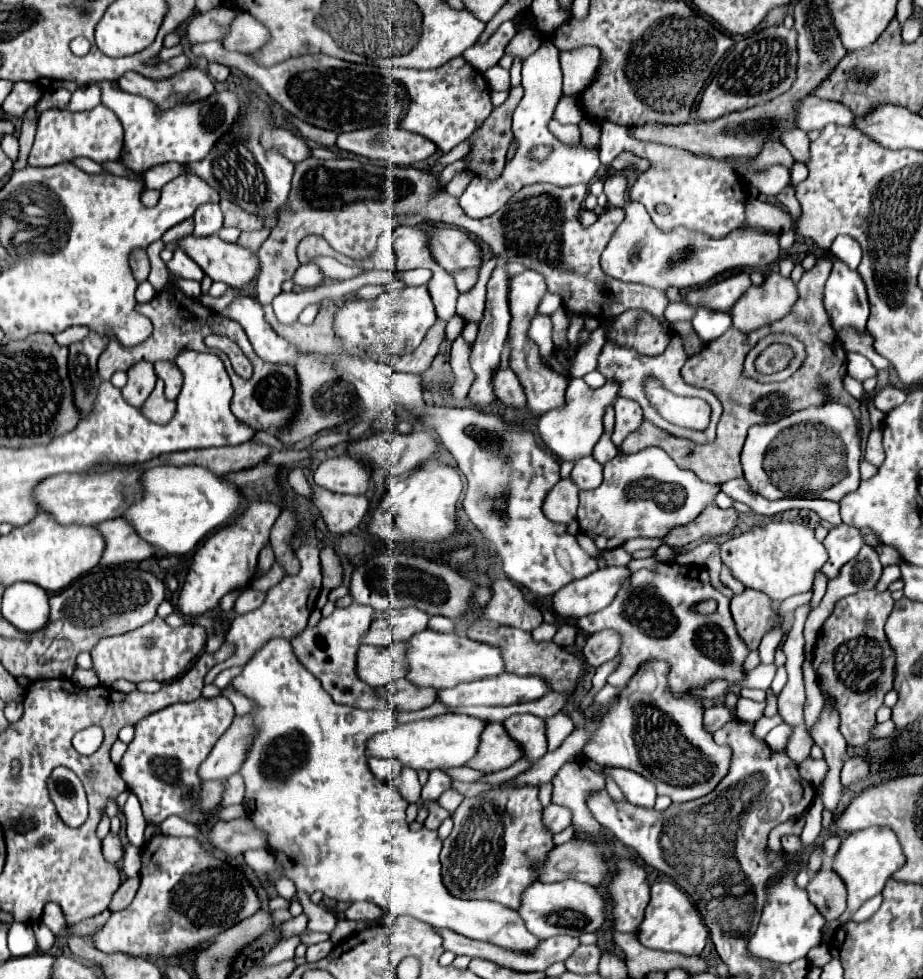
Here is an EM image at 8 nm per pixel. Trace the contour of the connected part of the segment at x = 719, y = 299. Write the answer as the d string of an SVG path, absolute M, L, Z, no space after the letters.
M739 272L729 276L727 280L715 282L709 288L697 288L697 290L689 290L685 294L687 302L691 306L701 306L701 308L709 308L709 310L721 310L727 312L731 308L731 304L735 304L735 300L739 300L739 296L751 286L749 274L747 272Z

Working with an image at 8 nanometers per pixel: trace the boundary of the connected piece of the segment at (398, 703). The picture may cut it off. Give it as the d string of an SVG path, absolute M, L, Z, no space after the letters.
M393 680L391 684L379 688L379 694L387 698L391 704L395 704L395 710L409 712L409 710L421 710L437 702L437 690L435 688L421 688L415 686L409 680Z

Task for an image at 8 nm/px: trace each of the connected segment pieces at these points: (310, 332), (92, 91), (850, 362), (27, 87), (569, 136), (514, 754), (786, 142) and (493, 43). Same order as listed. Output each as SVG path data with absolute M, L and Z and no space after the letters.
M347 294L343 296L343 300L339 300L337 304L323 304L315 324L311 326L287 326L287 324L279 324L273 308L271 306L263 306L265 314L267 314L267 322L275 328L275 332L279 332L279 336L291 340L295 346L303 348L303 350L325 350L325 352L339 352L341 348L341 340L335 336L333 330L333 322L337 312L351 300L361 300L357 294Z
M87 84L73 92L65 110L69 110L69 112L89 110L89 108L95 108L97 104L101 104L101 88L97 84Z
M847 352L847 372L851 378L859 382L877 376L877 370L873 368L873 364L859 352Z
M15 82L11 94L5 98L1 108L9 116L23 116L41 98L41 94L41 88L31 82Z
M551 118L548 128L555 136L559 136L561 140L565 140L567 144L571 144L571 142L575 142L579 138L579 128L577 126L563 126L555 118Z
M491 722L483 730L479 754L471 760L469 768L491 774L491 772L499 772L503 768L509 768L515 760L519 760L523 756L525 756L523 748L507 734L505 726Z
M789 130L789 132L783 132L781 134L781 142L783 146L791 152L791 156L797 160L797 162L803 162L807 164L811 160L811 154L809 154L809 138L803 130Z
M513 20L505 21L493 32L493 36L485 44L475 44L475 46L467 48L467 52L463 52L463 58L475 70L485 72L501 60L503 48L515 36L515 32L517 32L517 27Z

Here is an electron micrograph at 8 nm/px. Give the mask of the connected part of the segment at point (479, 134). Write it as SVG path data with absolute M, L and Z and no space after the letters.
M521 85L511 88L509 98L501 106L493 108L491 116L471 136L473 148L467 154L467 160L469 160L469 168L475 170L479 176L495 178L501 174L513 140L511 116L523 97L523 92Z

